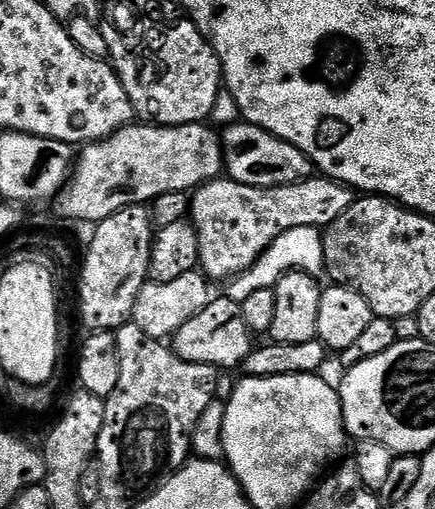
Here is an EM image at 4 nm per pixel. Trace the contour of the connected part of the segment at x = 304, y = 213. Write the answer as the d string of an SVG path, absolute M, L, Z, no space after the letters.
M229 177L210 179L190 196L189 219L195 225L199 242L199 267L208 280L229 281L241 272L248 271L281 233L302 227L325 229L330 223L337 221L337 217L341 217L341 213L345 213L345 209L349 209L349 205L353 205L356 198L356 192L352 188L326 177L302 179L300 183L290 183L280 187L241 185Z

